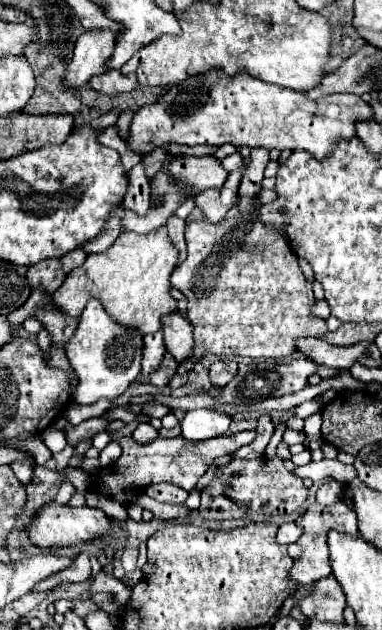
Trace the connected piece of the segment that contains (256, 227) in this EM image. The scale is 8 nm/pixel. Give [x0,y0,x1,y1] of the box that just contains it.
[170,149,328,375]

